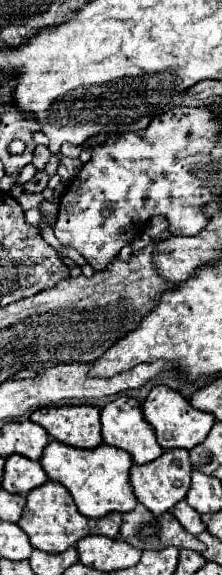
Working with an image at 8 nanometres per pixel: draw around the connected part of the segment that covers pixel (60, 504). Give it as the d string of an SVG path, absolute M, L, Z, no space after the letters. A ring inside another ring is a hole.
M46 481L42 487L36 487L34 491L28 493L28 503L26 503L26 509L24 509L18 525L28 535L30 545L34 549L40 549L44 553L60 553L60 551L76 545L78 539L82 539L86 535L104 535L104 537L116 539L120 525L122 525L122 515L110 513L100 519L84 517L76 509L70 493L60 483Z

